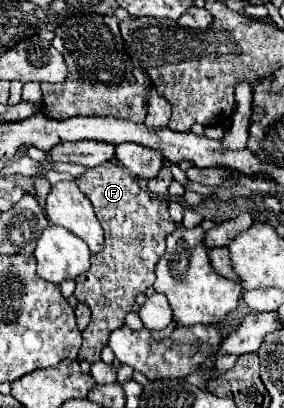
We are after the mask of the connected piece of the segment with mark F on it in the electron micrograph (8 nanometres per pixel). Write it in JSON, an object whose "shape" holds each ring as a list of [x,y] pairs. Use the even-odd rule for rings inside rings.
{"shape":[[[103,162],[75,178],[79,190],[89,198],[105,232],[105,250],[91,258],[91,268],[75,278],[75,298],[91,308],[91,322],[83,330],[79,360],[95,364],[107,346],[109,334],[125,324],[135,296],[155,282],[155,266],[165,254],[165,238],[175,230],[167,212],[167,200],[145,192],[137,178],[117,162]]]}

